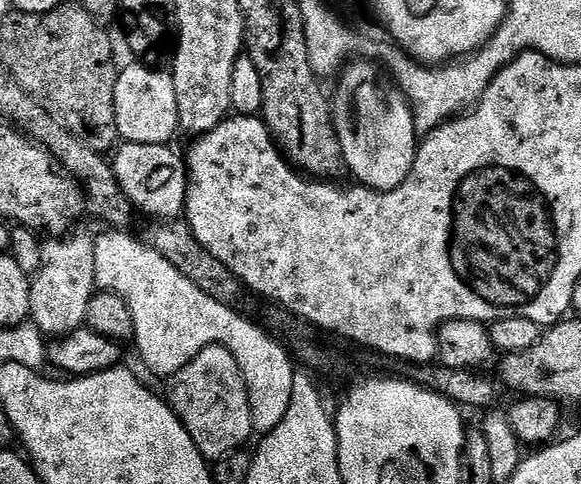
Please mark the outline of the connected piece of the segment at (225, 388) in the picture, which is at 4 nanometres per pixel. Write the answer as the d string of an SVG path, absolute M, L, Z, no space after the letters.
M209 346L173 379L168 401L185 423L198 450L208 460L226 458L255 433L250 387L236 356L226 346Z

